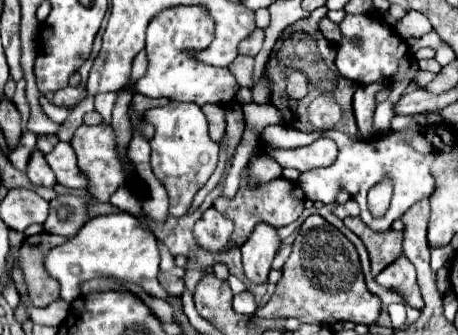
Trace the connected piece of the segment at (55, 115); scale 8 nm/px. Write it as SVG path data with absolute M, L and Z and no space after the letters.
M40 95L40 107L42 107L42 111L44 111L52 121L56 121L56 123L66 121L66 117L70 115L70 109L62 109L62 107L52 105L44 95Z

